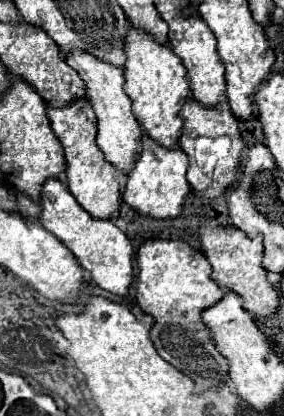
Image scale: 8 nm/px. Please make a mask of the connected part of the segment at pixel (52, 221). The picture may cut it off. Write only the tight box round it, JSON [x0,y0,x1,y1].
[41,179,135,297]

